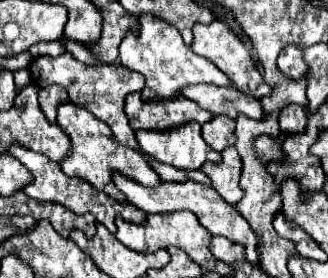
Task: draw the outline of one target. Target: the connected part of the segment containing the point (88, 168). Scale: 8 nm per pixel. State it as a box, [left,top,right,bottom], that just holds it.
[57,103,161,203]

